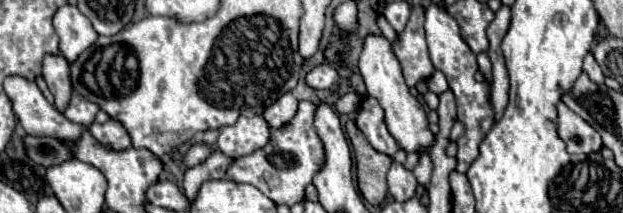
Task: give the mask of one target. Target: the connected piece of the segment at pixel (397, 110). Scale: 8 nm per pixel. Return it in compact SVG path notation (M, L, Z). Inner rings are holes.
M369 33L363 43L363 51L359 57L359 73L365 81L367 93L379 101L379 105L385 111L385 123L389 133L395 137L401 149L405 151L429 151L435 137L427 129L427 117L423 111L423 105L409 93L409 87L405 85L405 79L401 77L401 67L397 57L393 57L393 47L383 35Z

